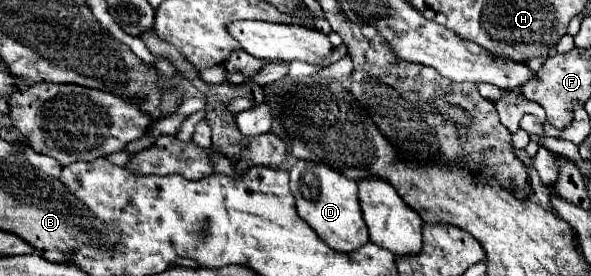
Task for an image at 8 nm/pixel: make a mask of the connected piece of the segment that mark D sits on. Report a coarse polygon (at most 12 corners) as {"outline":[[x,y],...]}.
{"outline":[[297,161],[299,217],[331,249],[369,241],[355,181]]}

